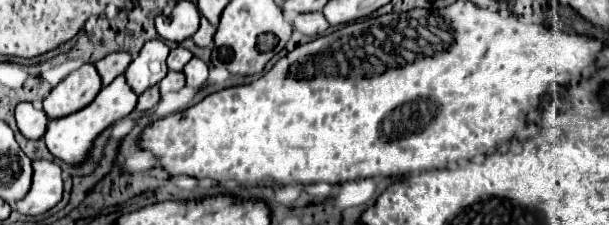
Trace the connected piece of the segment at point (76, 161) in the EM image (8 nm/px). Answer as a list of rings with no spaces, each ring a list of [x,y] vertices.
[[[120,75],[108,87],[102,87],[100,93],[96,95],[96,99],[90,105],[86,105],[84,109],[68,115],[68,117],[50,121],[48,123],[48,131],[44,135],[46,147],[54,157],[62,159],[68,165],[82,165],[90,157],[90,151],[94,147],[96,137],[106,127],[116,123],[118,119],[124,119],[126,115],[130,115],[134,111],[134,107],[136,107],[136,93],[128,87],[124,75]]]

